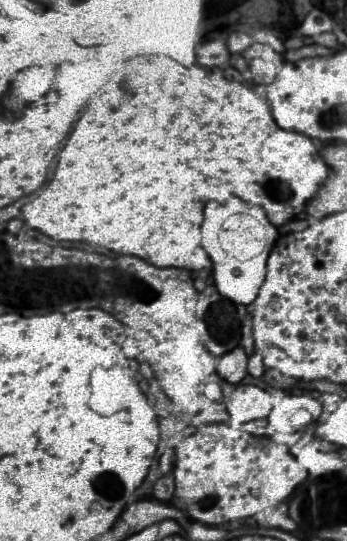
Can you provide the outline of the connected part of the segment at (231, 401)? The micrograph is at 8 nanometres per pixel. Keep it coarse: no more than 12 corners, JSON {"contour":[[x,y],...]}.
{"contour":[[237,386],[225,398],[231,424],[267,418],[271,394],[259,386]]}

